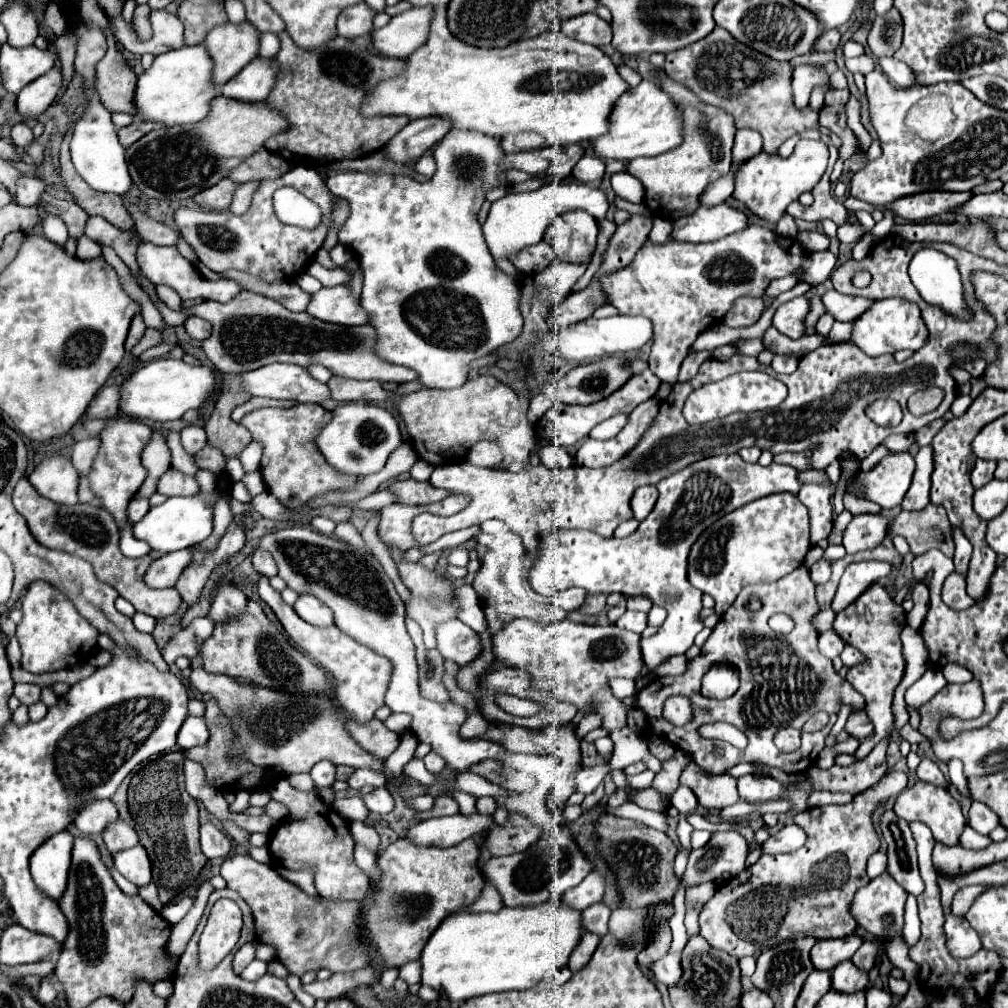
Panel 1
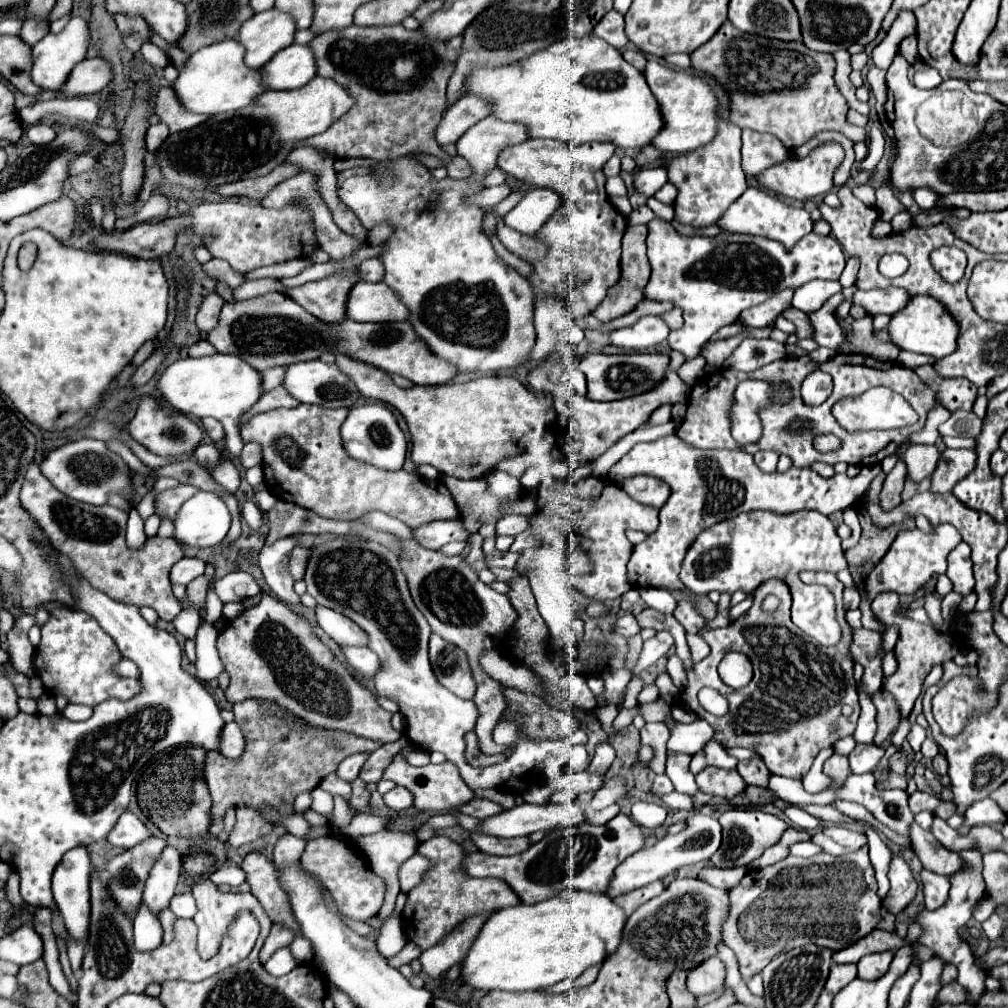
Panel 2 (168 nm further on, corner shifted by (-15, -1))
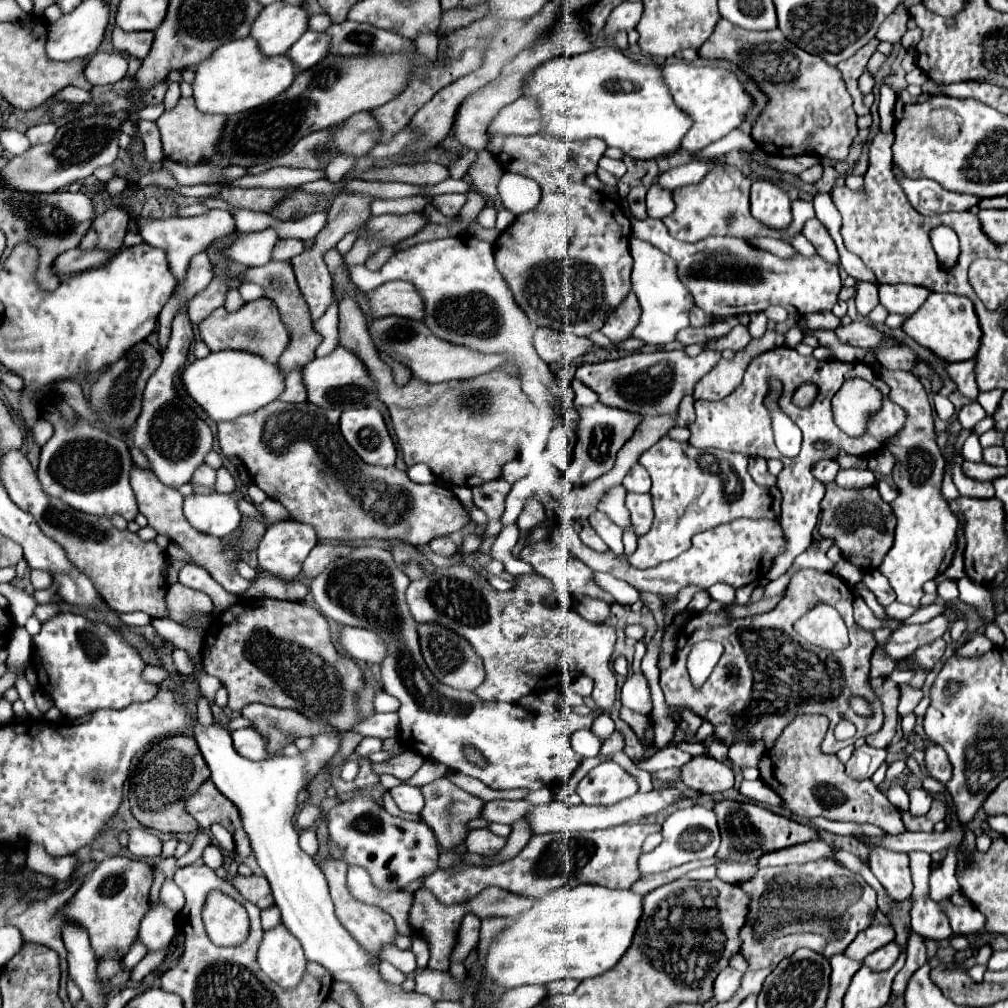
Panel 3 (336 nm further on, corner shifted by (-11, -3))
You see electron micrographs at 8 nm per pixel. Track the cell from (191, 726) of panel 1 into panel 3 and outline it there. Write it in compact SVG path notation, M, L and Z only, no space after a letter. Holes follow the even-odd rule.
M238 729L232 733L236 751L252 761L268 759L268 739L260 735L256 729Z

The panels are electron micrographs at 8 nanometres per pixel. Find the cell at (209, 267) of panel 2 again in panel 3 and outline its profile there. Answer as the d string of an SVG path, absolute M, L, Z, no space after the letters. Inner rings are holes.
M272 261L264 267L252 267L250 271L246 269L240 277L242 277L242 281L252 281L252 283L258 283L260 287L264 287L266 297L272 299L280 309L282 323L286 325L286 329L290 333L290 343L288 343L286 351L282 353L282 357L278 359L280 367L284 367L284 373L292 371L292 367L302 367L302 365L310 363L314 359L314 349L320 345L322 337L312 327L310 311L308 311L308 305L306 305L300 289L298 289L298 283L296 283L296 277L292 271L292 263L290 261L282 261L282 263Z

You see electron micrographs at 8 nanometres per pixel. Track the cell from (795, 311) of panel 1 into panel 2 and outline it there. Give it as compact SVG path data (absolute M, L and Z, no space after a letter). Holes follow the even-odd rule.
M842 293L832 295L818 311L808 313L810 325L812 325L812 339L820 345L820 347L828 347L838 351L838 347L844 341L844 333L836 321L836 317L832 319L832 311L840 305L840 301L844 299Z

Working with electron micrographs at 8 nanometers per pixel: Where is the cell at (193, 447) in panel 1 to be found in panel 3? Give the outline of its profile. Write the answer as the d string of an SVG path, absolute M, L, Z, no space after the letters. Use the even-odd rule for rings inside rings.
M208 465L198 467L194 477L192 477L194 485L202 485L202 487L208 487L208 489L214 489L214 481L216 481L216 471L210 469Z

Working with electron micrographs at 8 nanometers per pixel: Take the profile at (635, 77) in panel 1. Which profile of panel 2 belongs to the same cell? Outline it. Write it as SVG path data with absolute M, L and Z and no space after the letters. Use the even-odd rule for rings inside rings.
M638 50L626 51L623 53L623 57L628 63L644 73L647 61L642 52Z

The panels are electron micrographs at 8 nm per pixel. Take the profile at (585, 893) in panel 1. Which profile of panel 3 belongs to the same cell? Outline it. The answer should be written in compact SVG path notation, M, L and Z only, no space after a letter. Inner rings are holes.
M702 805L678 809L664 821L662 827L664 827L662 843L652 853L648 853L644 857L640 855L640 861L638 861L640 873L666 871L670 867L676 867L676 865L682 865L682 863L688 863L694 859L710 859L718 851L720 831L718 831L718 823L716 823L716 813L712 809L706 809Z

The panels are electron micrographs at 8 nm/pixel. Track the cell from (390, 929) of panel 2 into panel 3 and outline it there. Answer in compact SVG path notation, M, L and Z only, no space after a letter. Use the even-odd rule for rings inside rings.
M382 961L380 963L380 979L382 981L386 981L386 983L402 983L404 981L404 973L402 971L398 971L394 965L390 965L390 963L386 963L386 961Z

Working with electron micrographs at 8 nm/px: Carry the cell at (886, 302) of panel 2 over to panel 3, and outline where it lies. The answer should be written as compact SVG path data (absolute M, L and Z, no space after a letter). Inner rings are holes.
M880 285L880 303L888 309L888 313L912 315L920 309L920 305L932 293L928 287L920 285Z

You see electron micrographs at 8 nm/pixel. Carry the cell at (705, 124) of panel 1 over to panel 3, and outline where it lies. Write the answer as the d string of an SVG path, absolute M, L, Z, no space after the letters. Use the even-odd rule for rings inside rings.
M736 167L714 169L698 185L684 185L684 187L674 189L676 209L672 215L668 215L664 219L664 225L668 227L668 231L674 239L684 241L684 243L698 243L712 235L736 237L746 243L750 243L754 237L772 237L772 239L780 239L780 241L790 241L792 237L796 237L802 231L804 223L814 217L812 203L796 199L796 201L792 201L792 223L788 229L780 231L780 229L770 229L766 225L762 225L750 213L751 185L752 180L742 175Z

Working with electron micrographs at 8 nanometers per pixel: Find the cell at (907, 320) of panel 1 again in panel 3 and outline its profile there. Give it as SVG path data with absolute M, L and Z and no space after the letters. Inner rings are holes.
M932 293L924 307L906 319L902 329L920 345L928 347L932 353L944 357L946 361L974 359L982 341L982 329L974 311L974 303L968 297L954 293Z

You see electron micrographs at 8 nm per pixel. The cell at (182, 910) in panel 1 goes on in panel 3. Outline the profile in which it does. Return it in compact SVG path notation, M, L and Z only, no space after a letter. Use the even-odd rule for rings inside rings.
M168 879L168 881L162 885L162 889L160 889L160 901L162 901L170 911L180 913L182 907L184 907L184 893L180 891L180 887L178 887L172 879Z

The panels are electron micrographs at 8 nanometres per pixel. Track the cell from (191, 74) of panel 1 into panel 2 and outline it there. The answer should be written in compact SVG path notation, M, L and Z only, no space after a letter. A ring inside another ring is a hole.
M236 39L202 47L188 57L182 69L178 69L178 79L170 87L174 89L180 105L190 113L218 115L242 109L264 93L264 87L260 85L260 71L248 69L242 59L244 47Z

